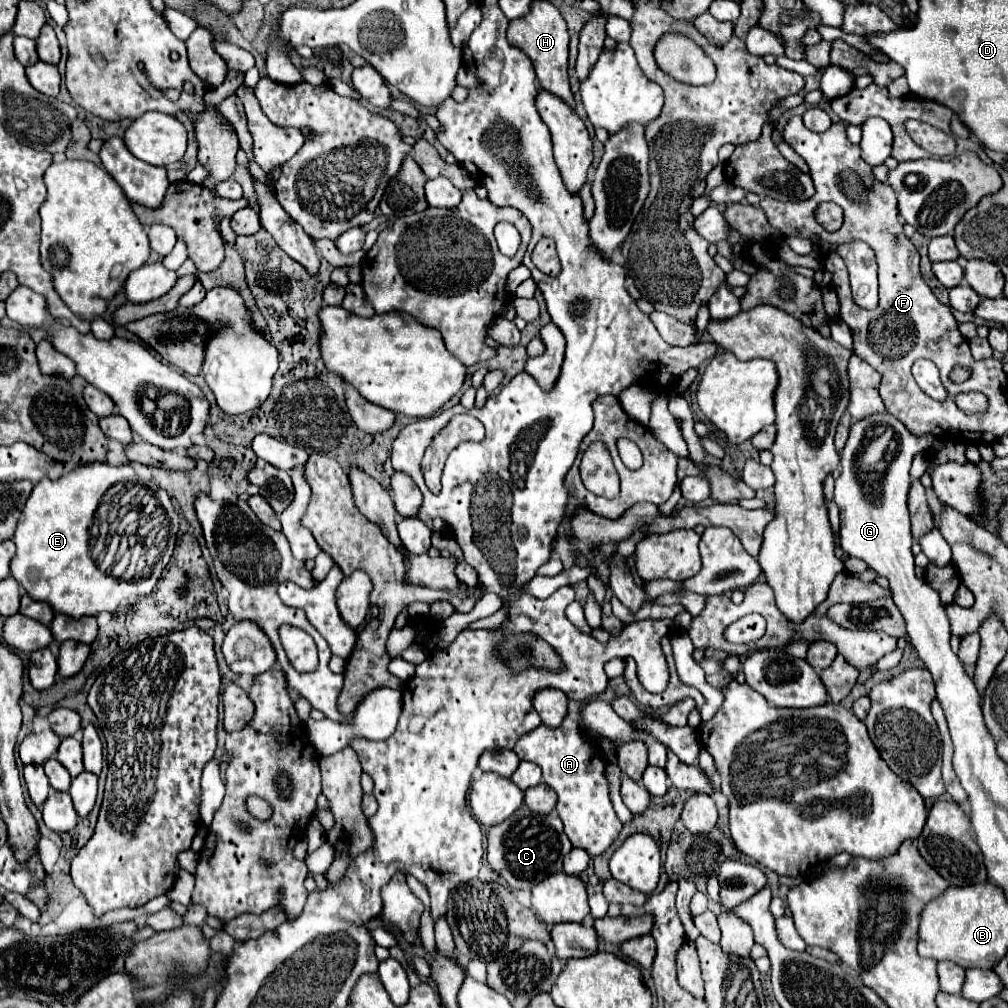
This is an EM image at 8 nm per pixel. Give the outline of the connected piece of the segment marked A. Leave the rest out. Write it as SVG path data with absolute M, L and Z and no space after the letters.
M569 711L561 727L551 729L539 725L537 729L525 733L517 745L515 753L519 759L533 761L541 767L543 781L557 793L557 813L565 825L565 833L571 839L573 847L585 849L591 857L601 855L623 829L623 823L617 819L611 797L609 781L603 781L603 751L597 743L579 729L575 711Z

